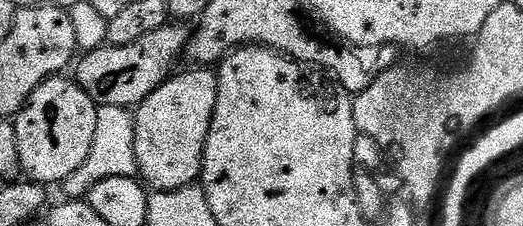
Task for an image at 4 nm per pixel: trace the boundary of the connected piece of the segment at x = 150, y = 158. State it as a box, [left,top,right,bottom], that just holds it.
[134,68,219,192]

